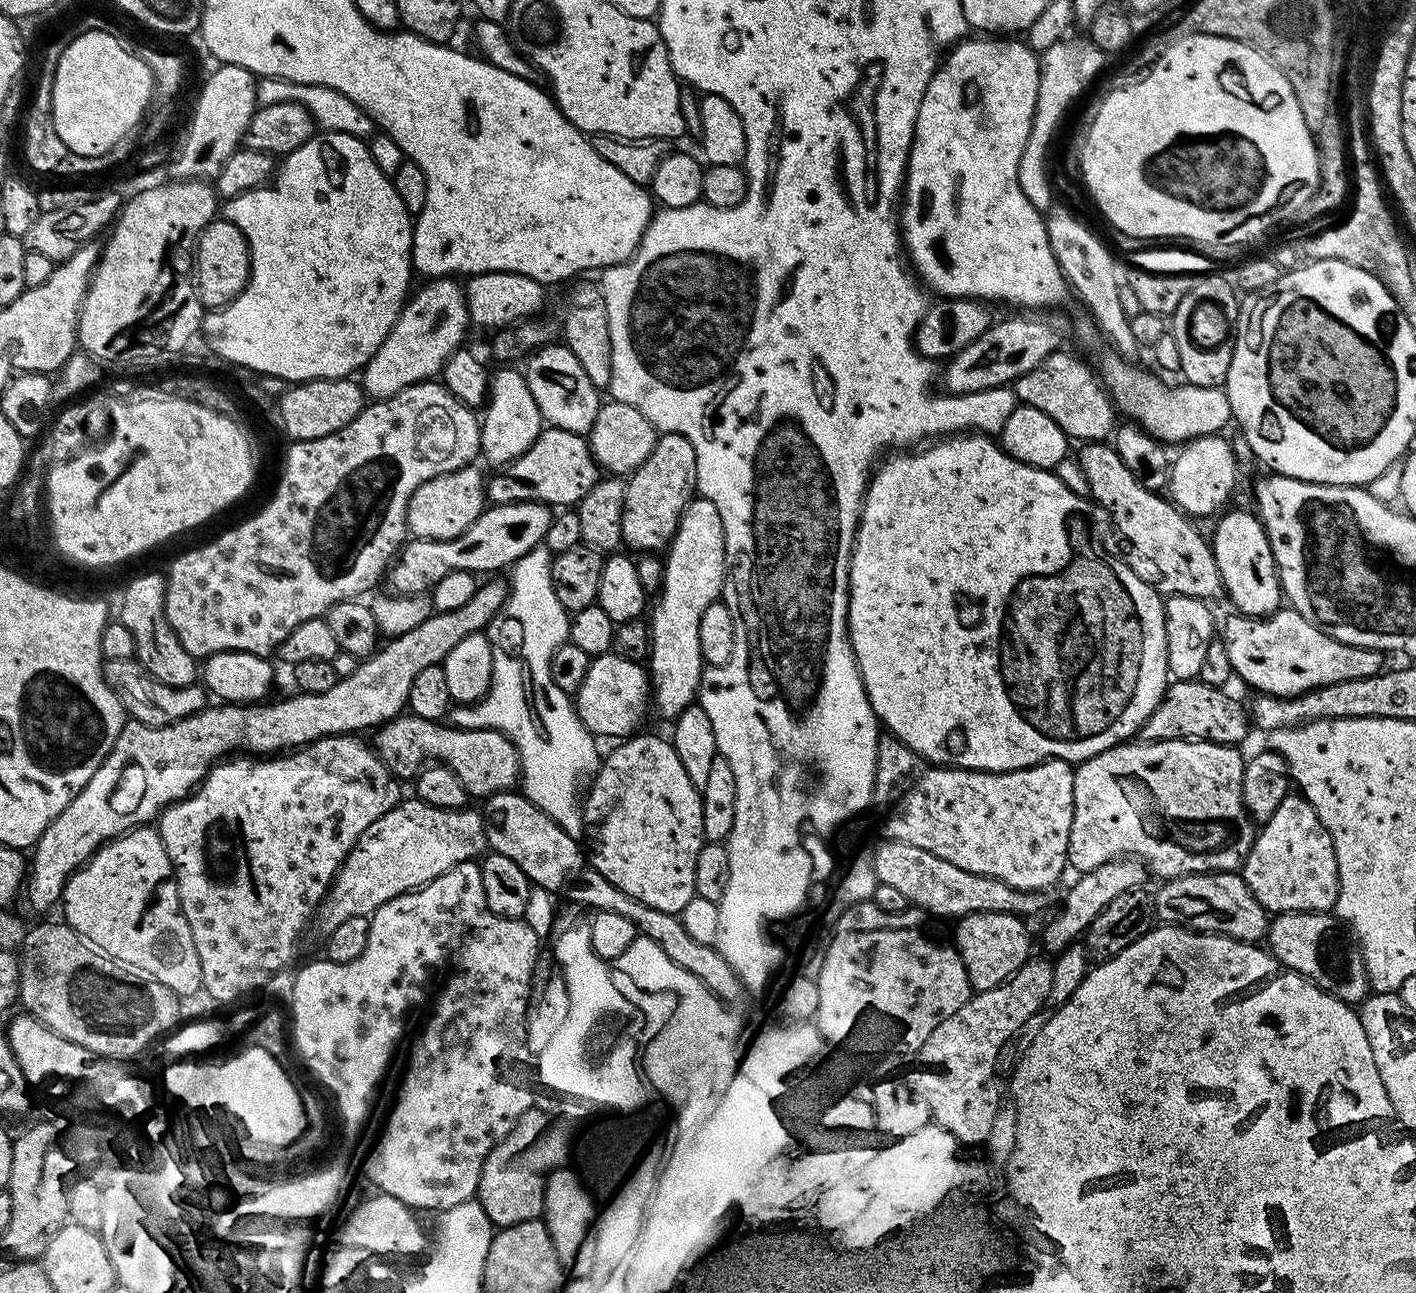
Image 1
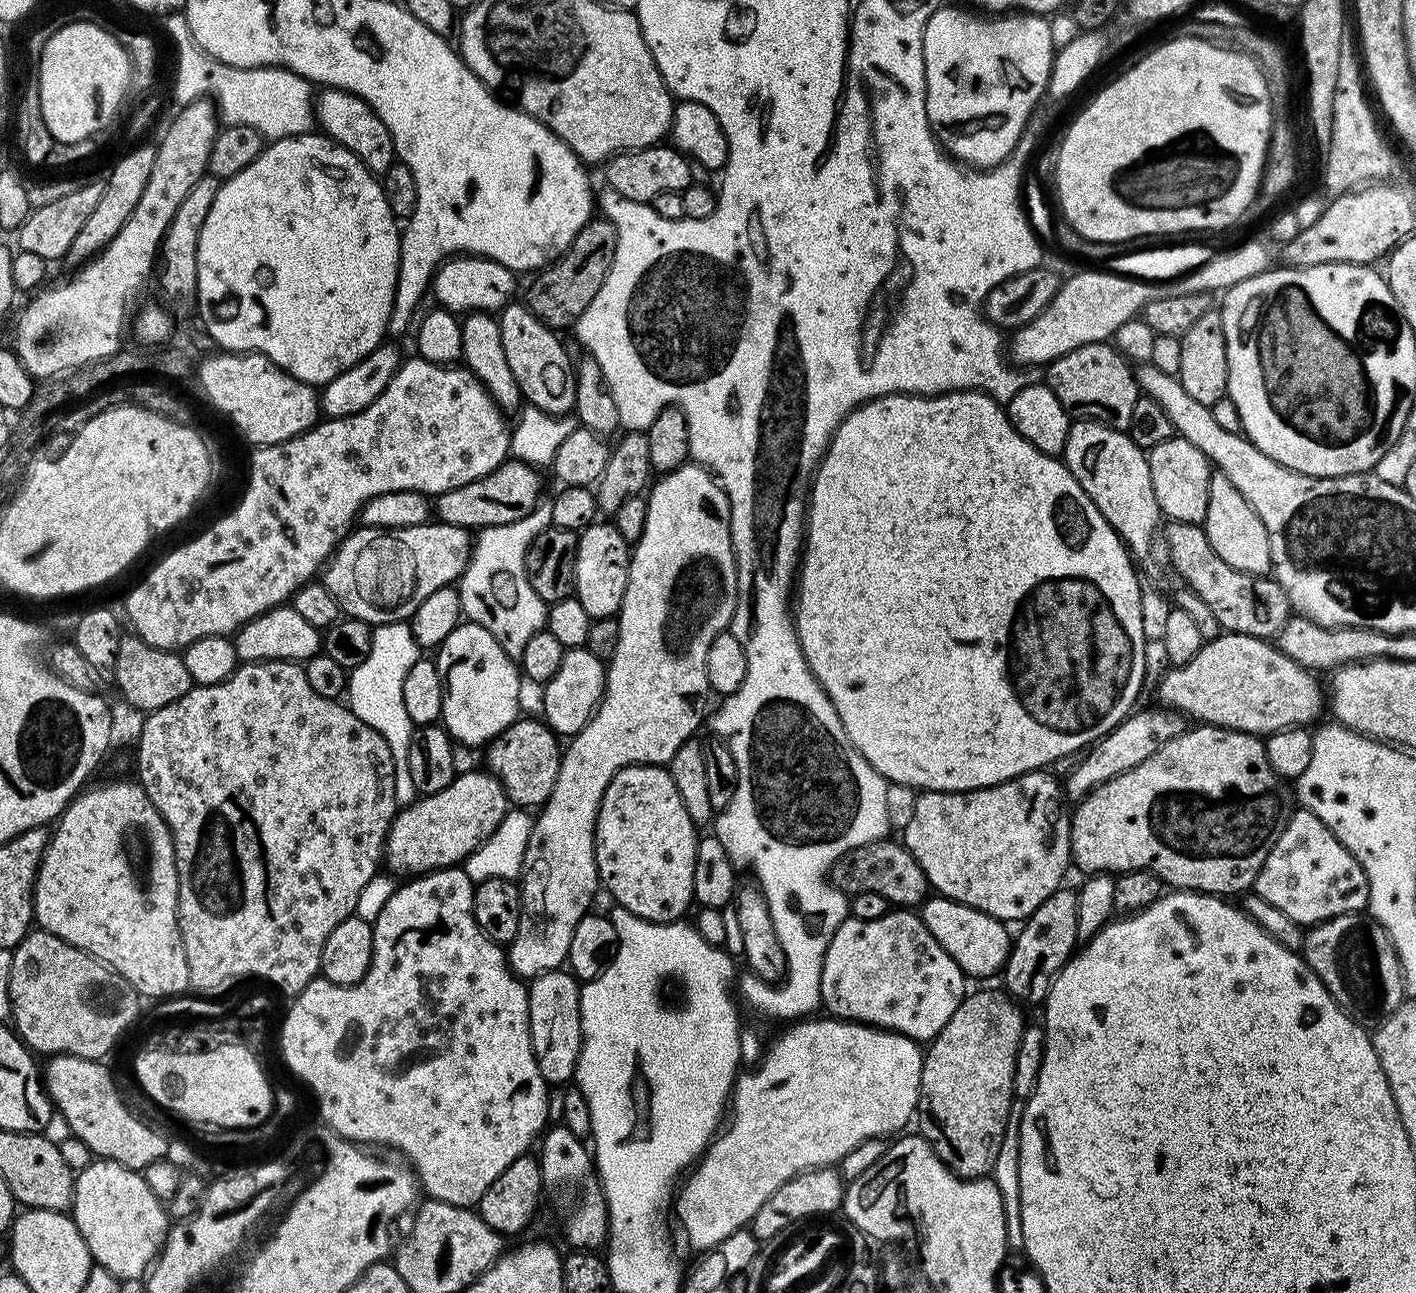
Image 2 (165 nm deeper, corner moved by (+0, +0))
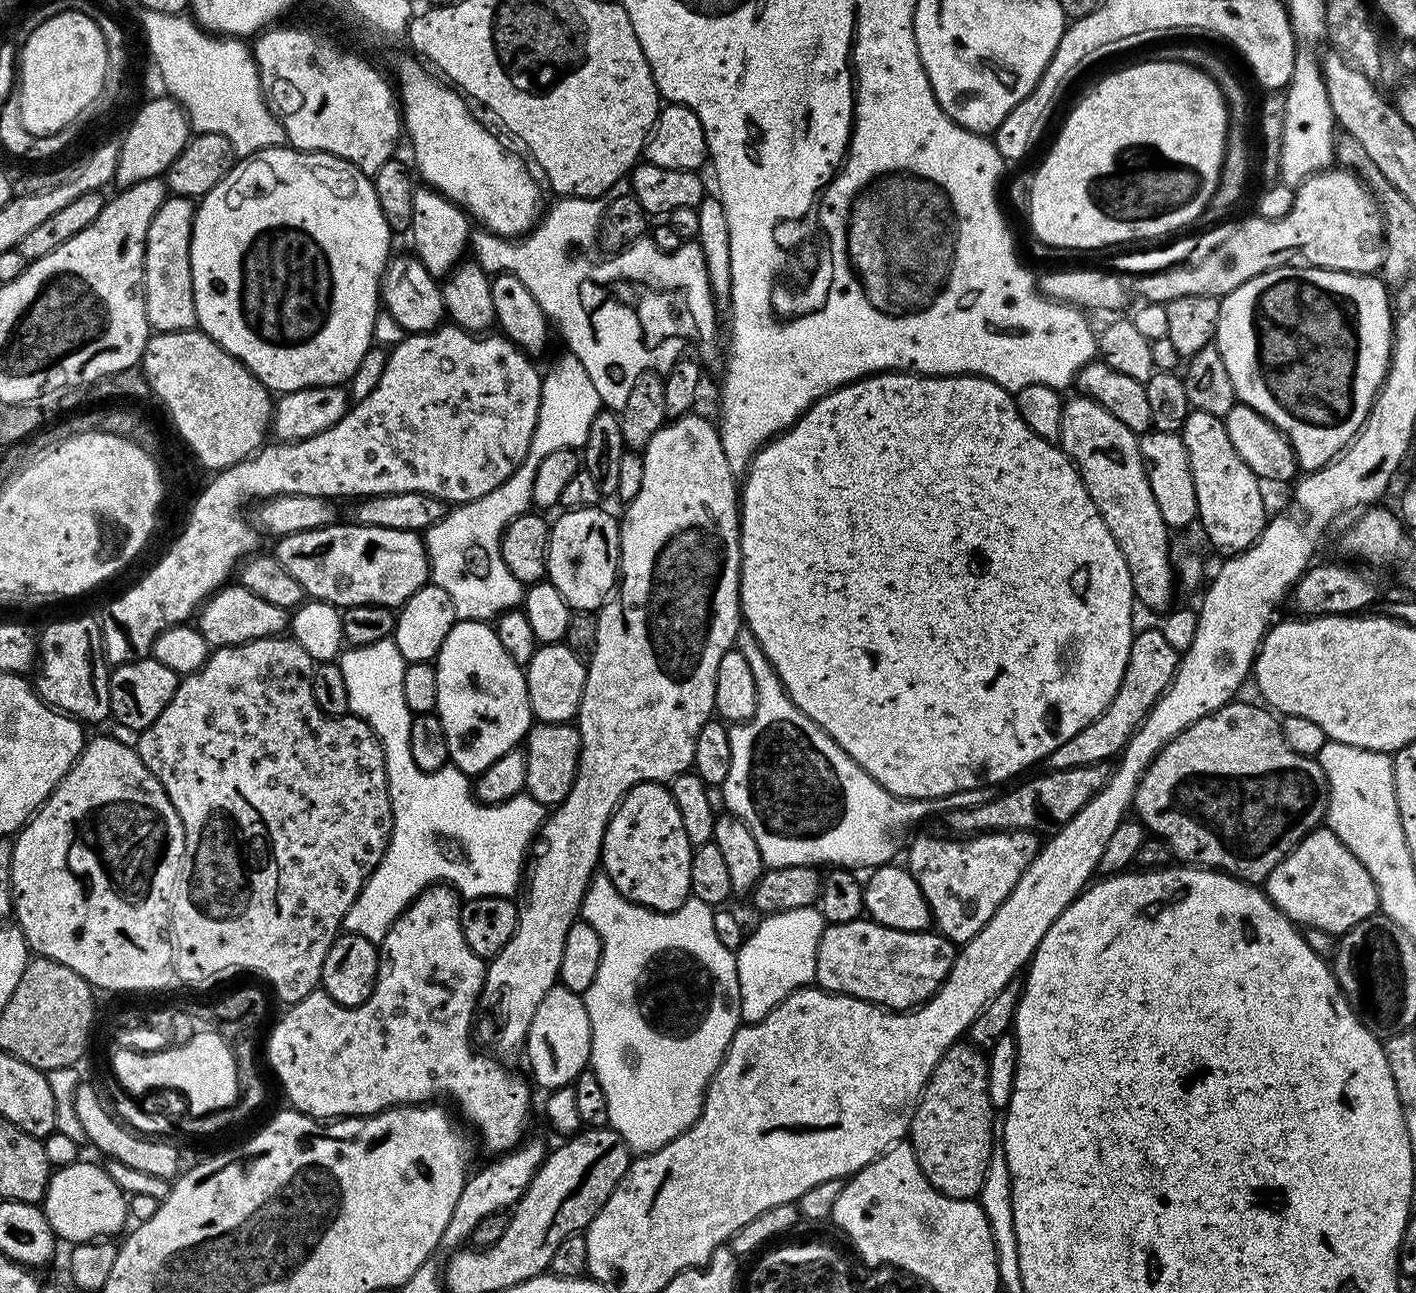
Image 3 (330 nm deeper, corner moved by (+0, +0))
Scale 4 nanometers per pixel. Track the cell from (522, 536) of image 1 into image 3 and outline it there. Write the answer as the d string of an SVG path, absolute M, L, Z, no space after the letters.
M344 523L295 532L275 541L276 560L301 583L305 597L322 600L337 610L367 604L396 610L429 583L428 547L421 533Z

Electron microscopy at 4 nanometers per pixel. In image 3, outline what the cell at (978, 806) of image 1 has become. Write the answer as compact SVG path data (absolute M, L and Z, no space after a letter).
M1018 831L981 832L967 838L948 839L952 840L943 840L940 836L918 837L908 852L906 867L918 882L928 908L932 911L935 931L953 944L962 946L967 940L974 938L974 934L978 934L978 930L982 930L982 926L986 926L990 918L994 918L998 906L1006 902L1010 890L1018 886L1018 878L1022 878L1026 866L1030 866L1030 862L1040 851L1041 841L1037 833Z

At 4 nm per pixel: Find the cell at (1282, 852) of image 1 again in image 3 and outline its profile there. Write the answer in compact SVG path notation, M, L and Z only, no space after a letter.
M1326 826L1307 832L1270 870L1266 895L1283 916L1304 928L1343 934L1366 918L1377 915L1380 899L1370 870L1350 854L1347 846Z

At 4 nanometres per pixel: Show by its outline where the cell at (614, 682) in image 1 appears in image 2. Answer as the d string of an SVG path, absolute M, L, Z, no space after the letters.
M587 646L570 648L565 651L562 666L558 666L558 674L543 685L544 713L542 719L557 737L571 738L577 736L588 725L588 720L596 713L600 700L604 696L605 661L594 658Z

